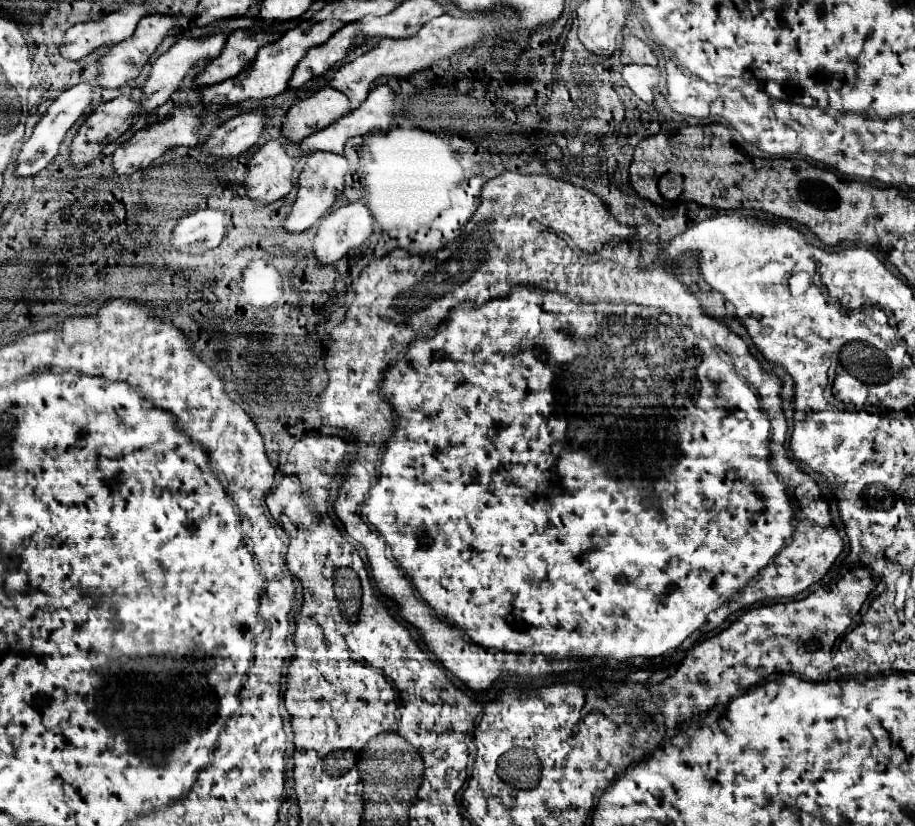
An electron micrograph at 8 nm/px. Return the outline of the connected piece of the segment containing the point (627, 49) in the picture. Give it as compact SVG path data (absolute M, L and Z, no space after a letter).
M625 37L623 51L621 51L621 63L623 65L653 65L657 67L655 53L637 37Z

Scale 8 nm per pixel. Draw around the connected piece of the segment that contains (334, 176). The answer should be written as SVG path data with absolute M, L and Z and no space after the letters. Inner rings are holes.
M327 151L311 153L307 157L305 169L299 175L297 201L295 201L291 213L289 213L289 219L283 223L283 227L291 233L301 233L301 231L313 227L321 217L325 217L325 213L333 207L337 197L343 193L347 173L349 173L349 165L347 165L347 159L343 155L327 153Z

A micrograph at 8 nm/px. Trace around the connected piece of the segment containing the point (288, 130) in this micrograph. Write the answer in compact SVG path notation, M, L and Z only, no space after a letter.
M325 87L315 95L311 95L309 99L295 103L287 111L287 117L283 123L283 135L299 143L305 137L313 135L315 131L329 127L333 121L349 113L351 113L349 99L341 91L333 87Z

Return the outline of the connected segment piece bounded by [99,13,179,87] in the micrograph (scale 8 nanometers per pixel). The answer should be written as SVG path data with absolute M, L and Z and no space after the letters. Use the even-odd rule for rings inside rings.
M159 13L143 17L139 21L133 37L125 39L117 45L111 45L109 51L105 53L105 57L101 57L101 81L99 81L99 85L101 87L121 87L121 85L133 81L141 73L143 65L149 61L153 51L161 45L161 41L167 37L167 33L175 27L177 19L179 19L177 15L159 15Z

